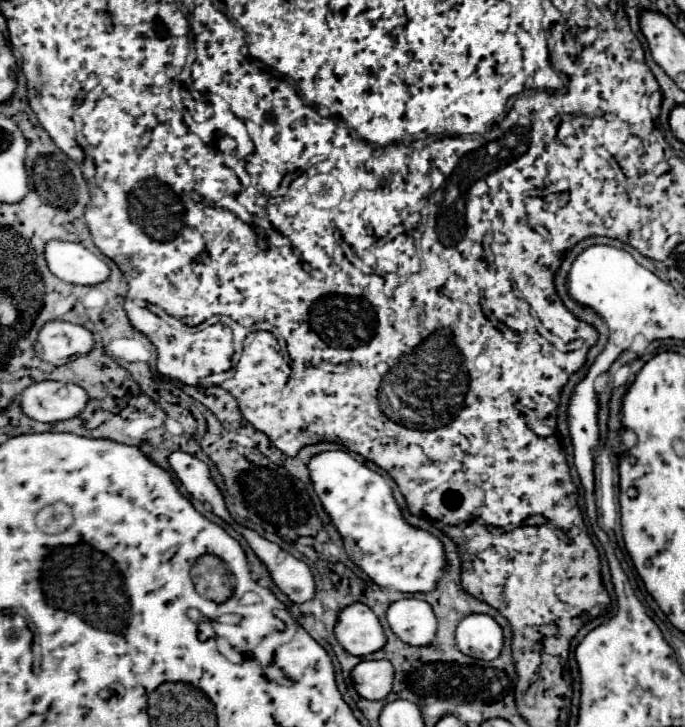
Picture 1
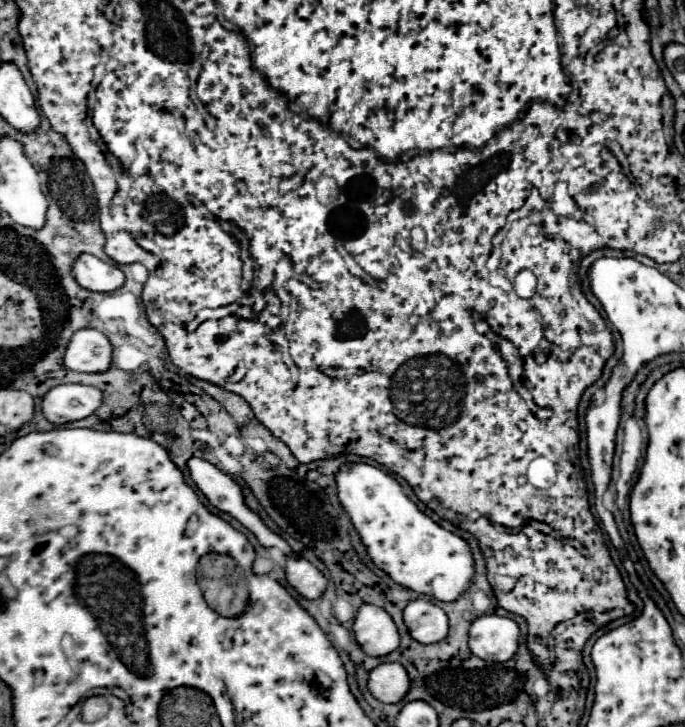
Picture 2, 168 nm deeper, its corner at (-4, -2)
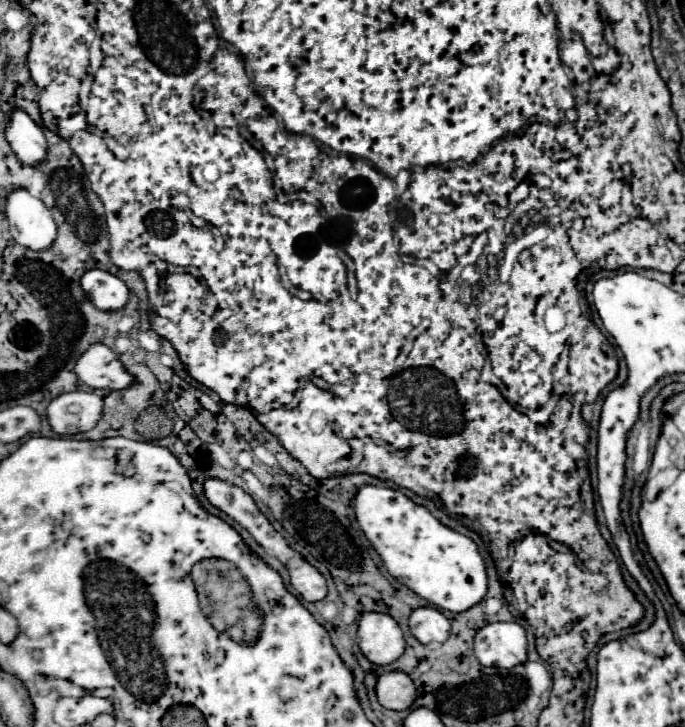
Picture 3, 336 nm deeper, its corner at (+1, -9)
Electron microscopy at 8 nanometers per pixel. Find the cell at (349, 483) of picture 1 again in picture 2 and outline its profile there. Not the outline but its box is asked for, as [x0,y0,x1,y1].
[335,463,473,601]

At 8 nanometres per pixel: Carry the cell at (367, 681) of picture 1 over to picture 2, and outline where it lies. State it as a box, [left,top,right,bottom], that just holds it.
[367,663,409,703]

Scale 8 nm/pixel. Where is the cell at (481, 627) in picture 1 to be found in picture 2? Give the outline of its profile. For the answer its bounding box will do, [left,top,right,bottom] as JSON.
[469,615,519,661]

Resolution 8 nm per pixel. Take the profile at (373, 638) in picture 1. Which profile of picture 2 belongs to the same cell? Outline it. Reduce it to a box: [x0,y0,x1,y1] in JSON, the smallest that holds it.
[353,605,399,657]

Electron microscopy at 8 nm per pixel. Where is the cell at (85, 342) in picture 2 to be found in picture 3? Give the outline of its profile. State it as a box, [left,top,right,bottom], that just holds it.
[76,344,134,390]

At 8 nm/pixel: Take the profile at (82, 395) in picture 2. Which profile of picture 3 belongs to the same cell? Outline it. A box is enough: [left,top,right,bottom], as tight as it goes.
[48,392,102,434]

